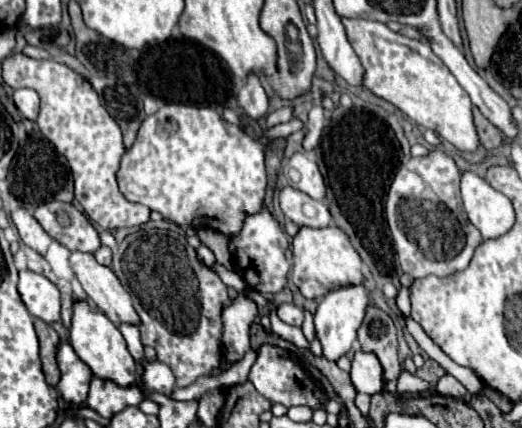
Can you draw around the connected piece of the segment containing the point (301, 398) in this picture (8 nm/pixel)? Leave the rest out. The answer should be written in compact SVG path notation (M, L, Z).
M263 345L257 353L257 361L251 367L249 373L249 381L257 387L257 391L261 395L265 395L271 403L283 403L285 407L293 407L293 405L309 405L313 409L323 407L323 401L327 399L327 395L321 391L321 387L309 377L309 373L303 369L303 365L289 353L283 349L277 349L273 345Z

